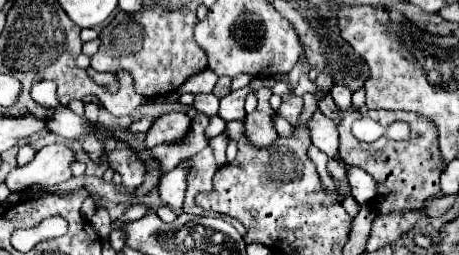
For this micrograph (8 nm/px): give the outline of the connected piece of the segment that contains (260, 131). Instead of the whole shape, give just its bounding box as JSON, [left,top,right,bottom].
[245,89,279,147]

